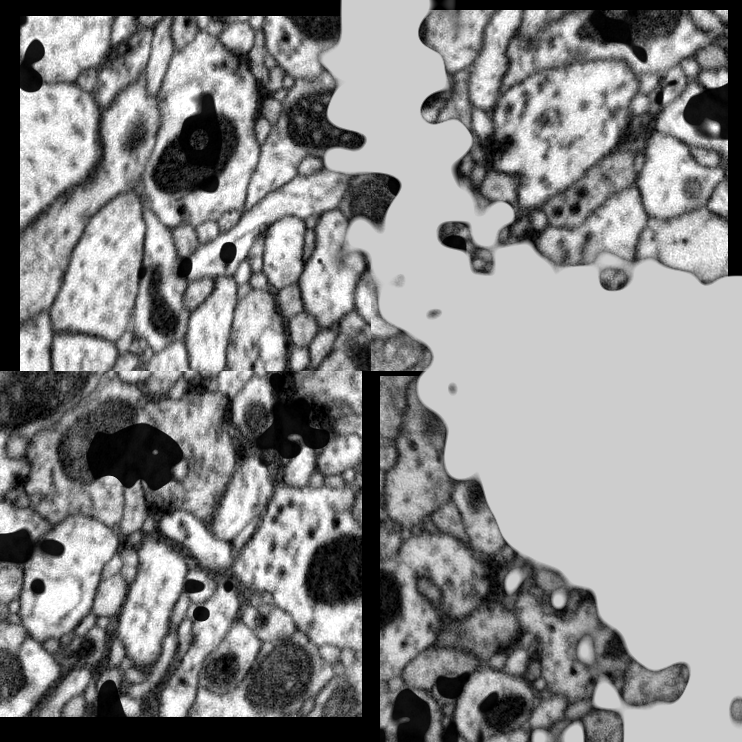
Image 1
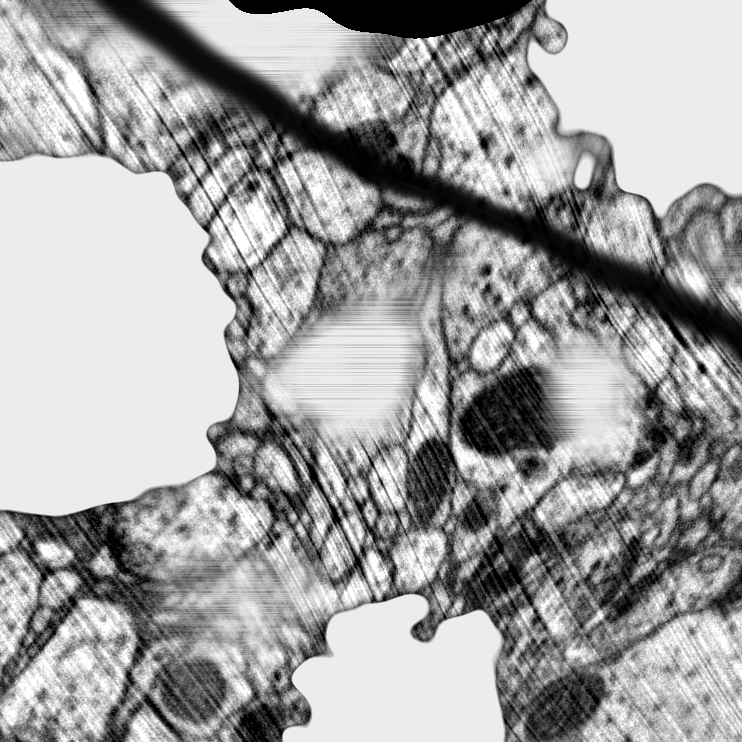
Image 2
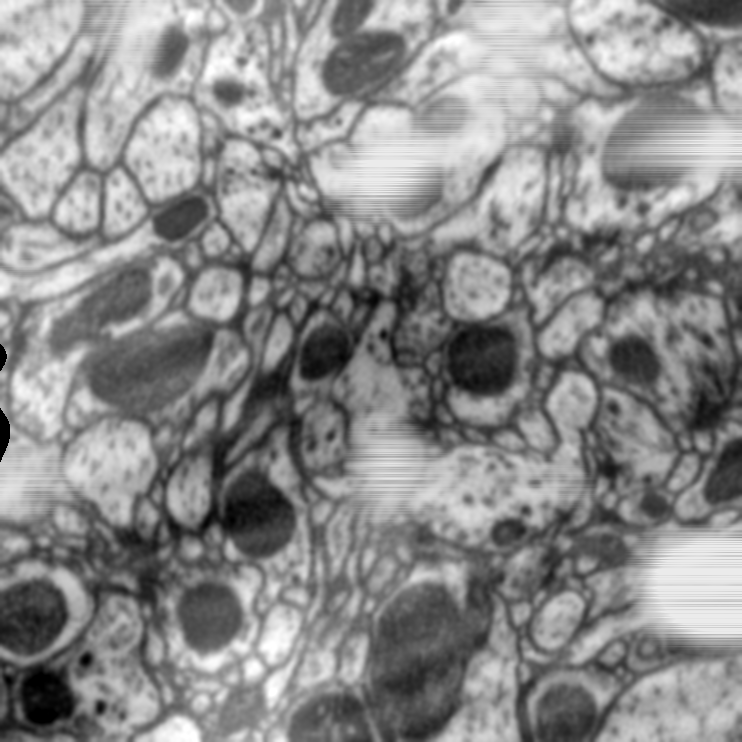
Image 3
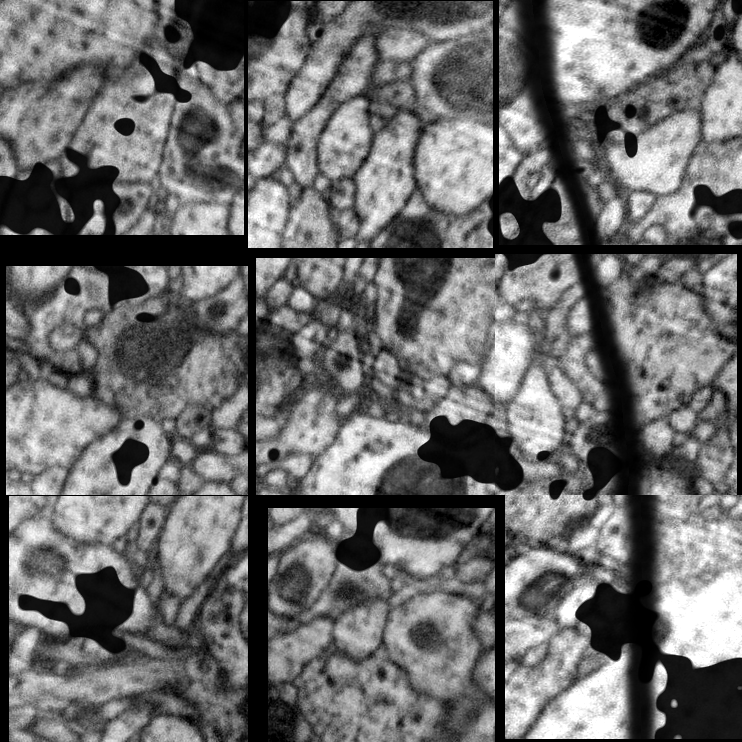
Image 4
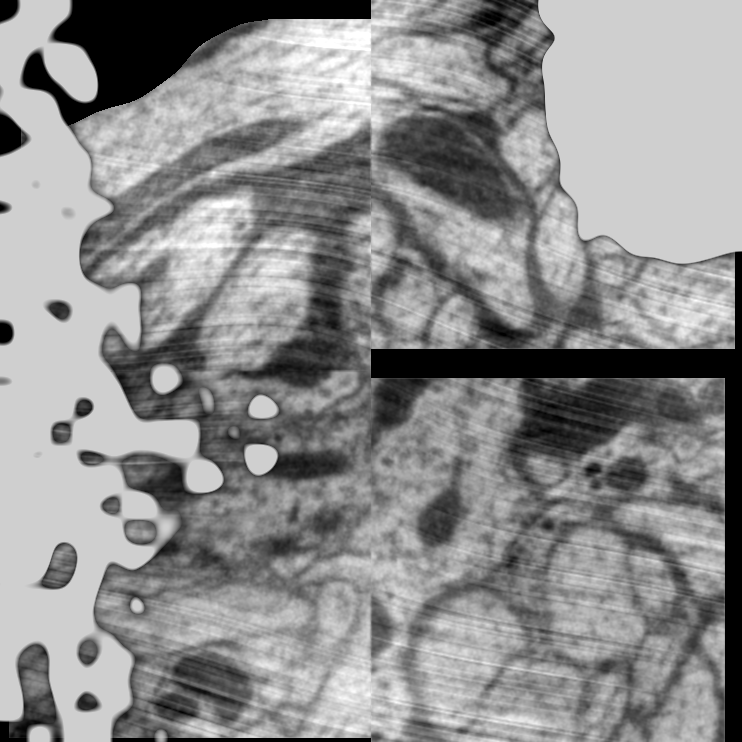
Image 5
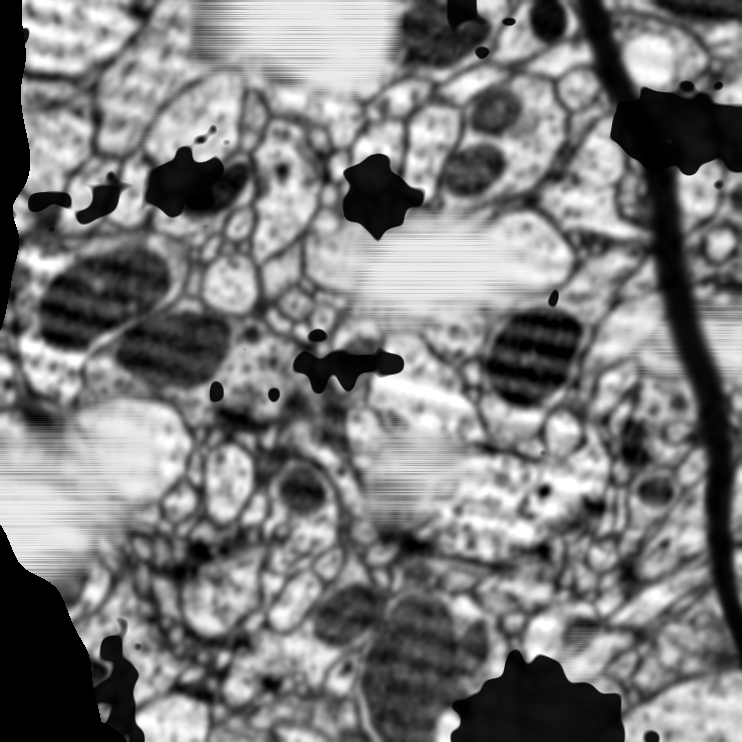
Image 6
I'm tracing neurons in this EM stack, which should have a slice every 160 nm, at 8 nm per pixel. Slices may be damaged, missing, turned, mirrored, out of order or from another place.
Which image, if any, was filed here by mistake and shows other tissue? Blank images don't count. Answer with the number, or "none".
5

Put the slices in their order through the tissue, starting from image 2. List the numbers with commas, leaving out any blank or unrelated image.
2, 4, 1, 6, 3

